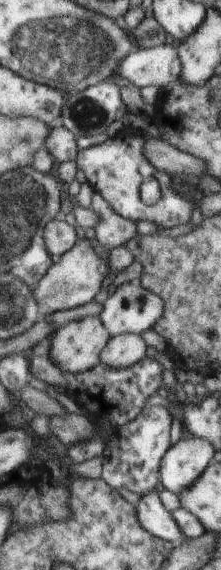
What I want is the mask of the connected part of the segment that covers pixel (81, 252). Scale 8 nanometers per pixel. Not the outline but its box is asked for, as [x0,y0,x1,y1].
[34,236,109,313]

